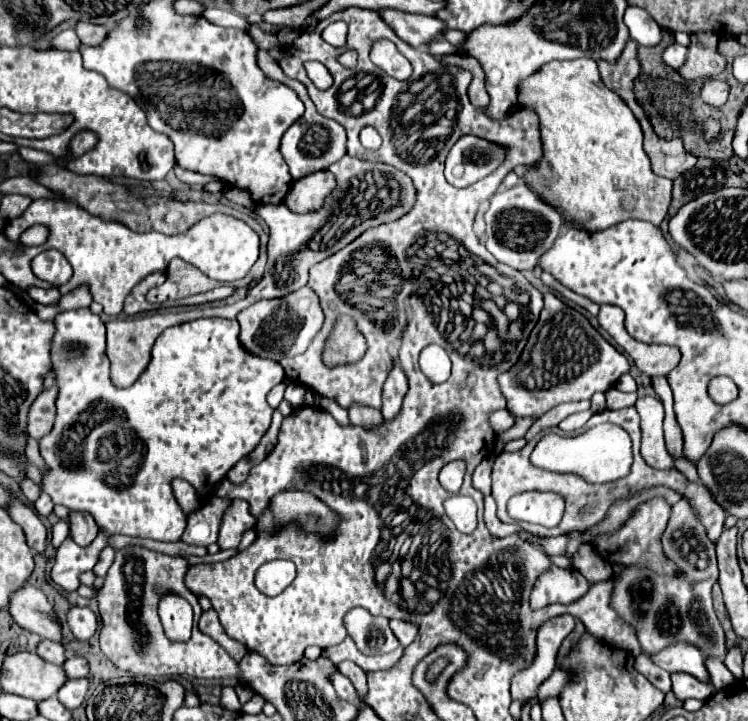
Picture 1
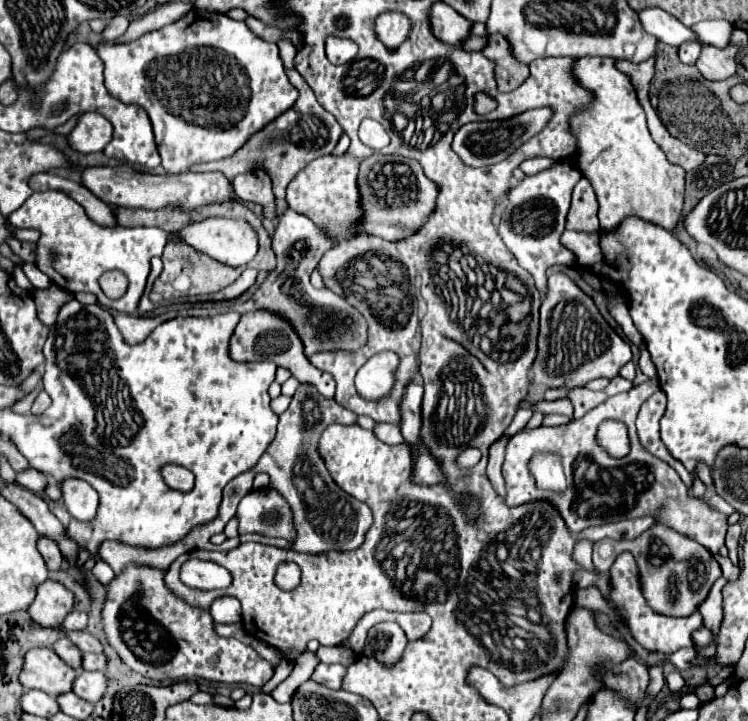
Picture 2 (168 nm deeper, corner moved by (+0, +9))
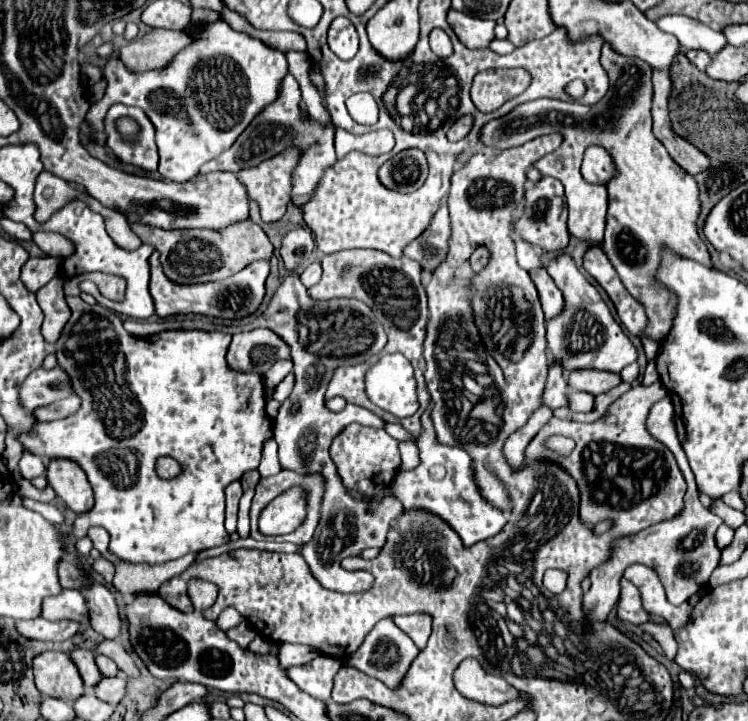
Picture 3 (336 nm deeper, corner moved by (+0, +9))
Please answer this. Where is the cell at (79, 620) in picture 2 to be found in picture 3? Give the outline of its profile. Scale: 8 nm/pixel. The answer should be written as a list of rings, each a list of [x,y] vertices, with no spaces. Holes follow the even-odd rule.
[[[43,617],[33,621],[17,621],[17,631],[27,639],[41,641],[65,641],[71,639],[81,629],[77,621],[47,621]]]

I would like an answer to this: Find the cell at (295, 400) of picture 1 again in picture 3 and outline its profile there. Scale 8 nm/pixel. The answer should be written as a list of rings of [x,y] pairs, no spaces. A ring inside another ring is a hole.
[[[289,373],[289,375],[275,387],[275,395],[273,395],[273,397],[275,397],[277,401],[285,401],[285,399],[291,395],[293,385],[295,385],[295,375]]]

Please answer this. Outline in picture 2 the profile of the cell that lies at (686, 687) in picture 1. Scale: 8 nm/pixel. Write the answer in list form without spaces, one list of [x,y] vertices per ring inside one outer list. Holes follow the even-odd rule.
[[[679,649],[671,655],[671,663],[677,667],[677,669],[689,669],[691,667],[691,657],[695,655],[693,649]]]

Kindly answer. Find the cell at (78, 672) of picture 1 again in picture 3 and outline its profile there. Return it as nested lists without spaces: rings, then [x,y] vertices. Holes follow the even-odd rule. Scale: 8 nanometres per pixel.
[[[97,655],[95,657],[95,663],[97,663],[101,675],[105,675],[105,677],[113,677],[113,675],[119,673],[119,667],[111,659],[107,659],[105,655]]]

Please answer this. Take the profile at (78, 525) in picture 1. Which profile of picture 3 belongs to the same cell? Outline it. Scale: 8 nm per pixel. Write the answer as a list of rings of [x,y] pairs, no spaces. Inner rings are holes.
[[[65,459],[47,463],[47,481],[57,497],[75,513],[85,513],[93,507],[93,489],[83,469]]]

